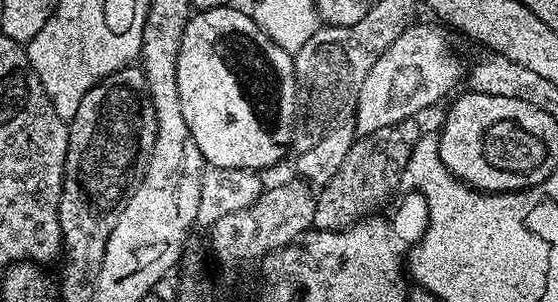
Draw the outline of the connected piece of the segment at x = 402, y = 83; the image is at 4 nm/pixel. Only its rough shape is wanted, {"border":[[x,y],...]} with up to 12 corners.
{"border":[[417,22],[372,65],[359,136],[434,107],[464,79],[447,28]]}

